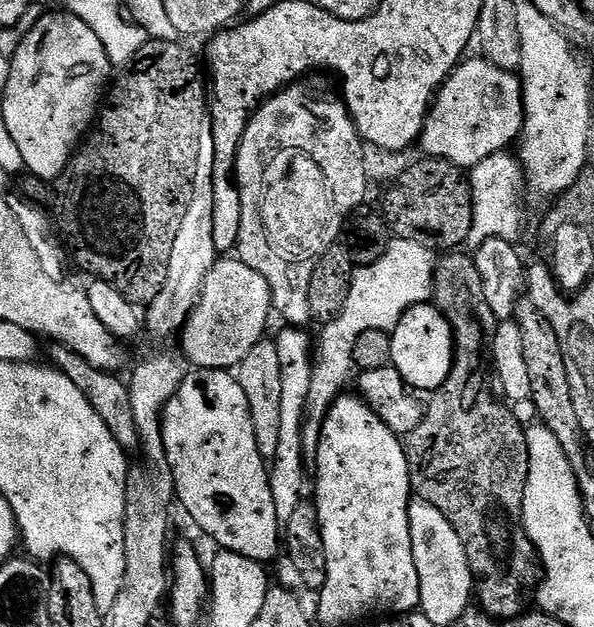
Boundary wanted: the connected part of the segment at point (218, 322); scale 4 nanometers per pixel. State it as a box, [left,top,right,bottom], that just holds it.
[178,256,274,371]

